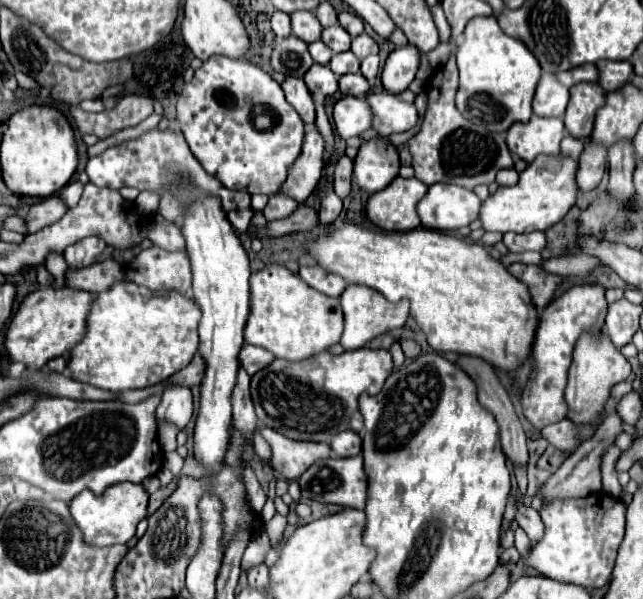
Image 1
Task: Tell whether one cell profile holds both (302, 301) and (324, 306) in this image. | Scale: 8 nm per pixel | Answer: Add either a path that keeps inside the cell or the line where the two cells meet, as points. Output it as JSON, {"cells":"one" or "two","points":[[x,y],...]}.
{"cells":"one","points":[[312,312]]}

